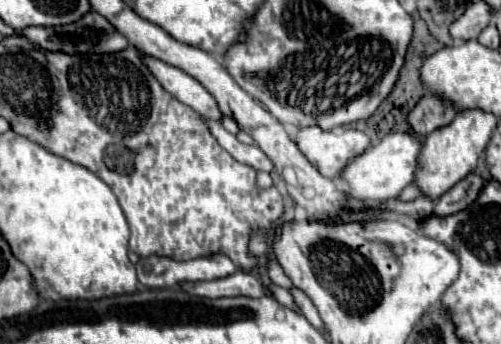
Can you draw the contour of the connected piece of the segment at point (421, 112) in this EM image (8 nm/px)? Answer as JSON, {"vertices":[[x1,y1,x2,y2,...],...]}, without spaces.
{"vertices":[[424,95,418,105,408,115,408,125,414,135,426,137,430,131,438,127,446,127,446,123,454,121,454,107,448,101,442,101,434,95]]}

